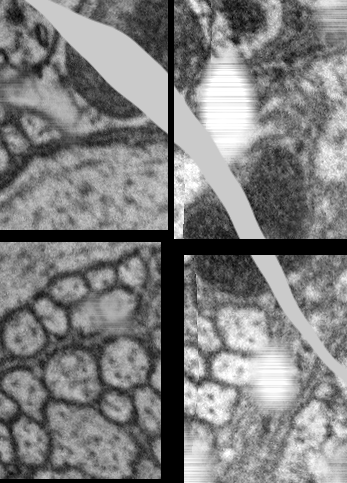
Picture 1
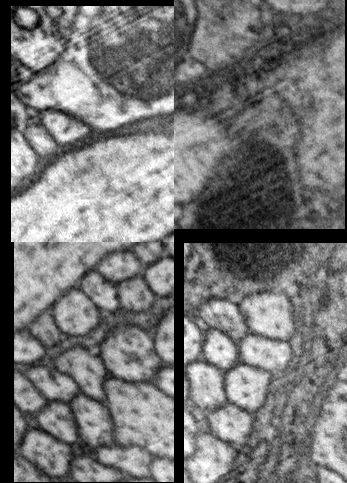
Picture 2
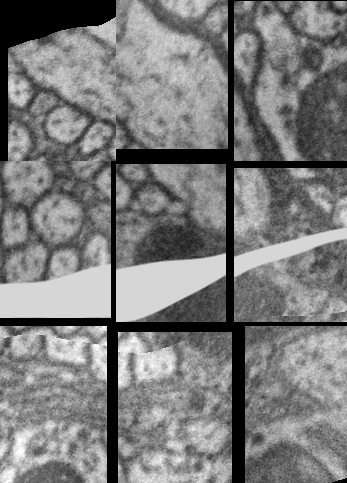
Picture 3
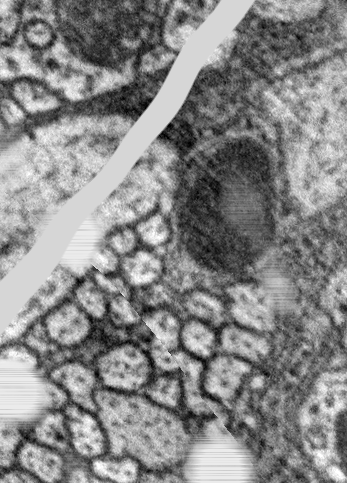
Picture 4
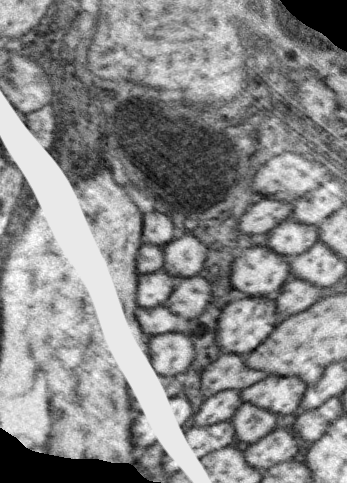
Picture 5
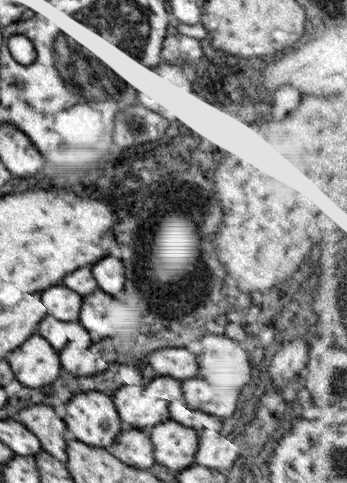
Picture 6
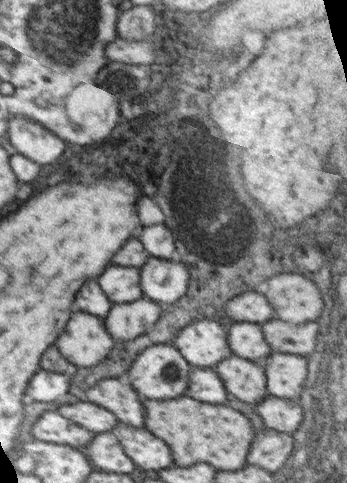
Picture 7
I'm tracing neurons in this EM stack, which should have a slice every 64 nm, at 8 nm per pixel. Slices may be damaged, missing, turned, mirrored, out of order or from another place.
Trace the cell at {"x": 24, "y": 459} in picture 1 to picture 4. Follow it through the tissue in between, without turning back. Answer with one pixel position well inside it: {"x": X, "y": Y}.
{"x": 87, "y": 439}

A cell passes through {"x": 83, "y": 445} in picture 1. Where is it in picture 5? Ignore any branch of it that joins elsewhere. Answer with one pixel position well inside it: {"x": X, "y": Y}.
{"x": 308, "y": 343}

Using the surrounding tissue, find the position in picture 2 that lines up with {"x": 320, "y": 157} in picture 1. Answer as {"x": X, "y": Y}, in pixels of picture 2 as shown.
{"x": 310, "y": 156}

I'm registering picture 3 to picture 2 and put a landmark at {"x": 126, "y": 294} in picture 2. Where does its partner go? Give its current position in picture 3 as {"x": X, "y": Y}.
{"x": 99, "y": 160}

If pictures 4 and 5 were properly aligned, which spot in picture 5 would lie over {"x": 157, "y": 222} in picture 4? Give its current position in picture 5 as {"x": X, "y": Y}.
{"x": 152, "y": 220}

